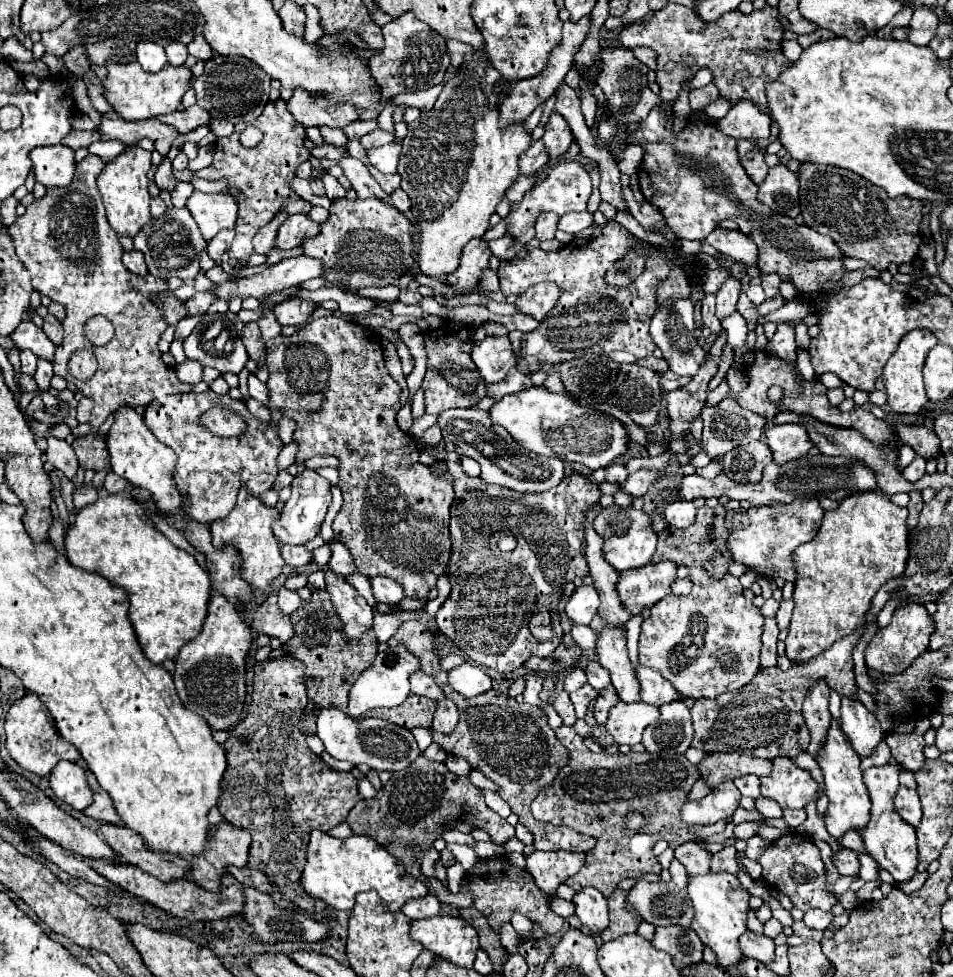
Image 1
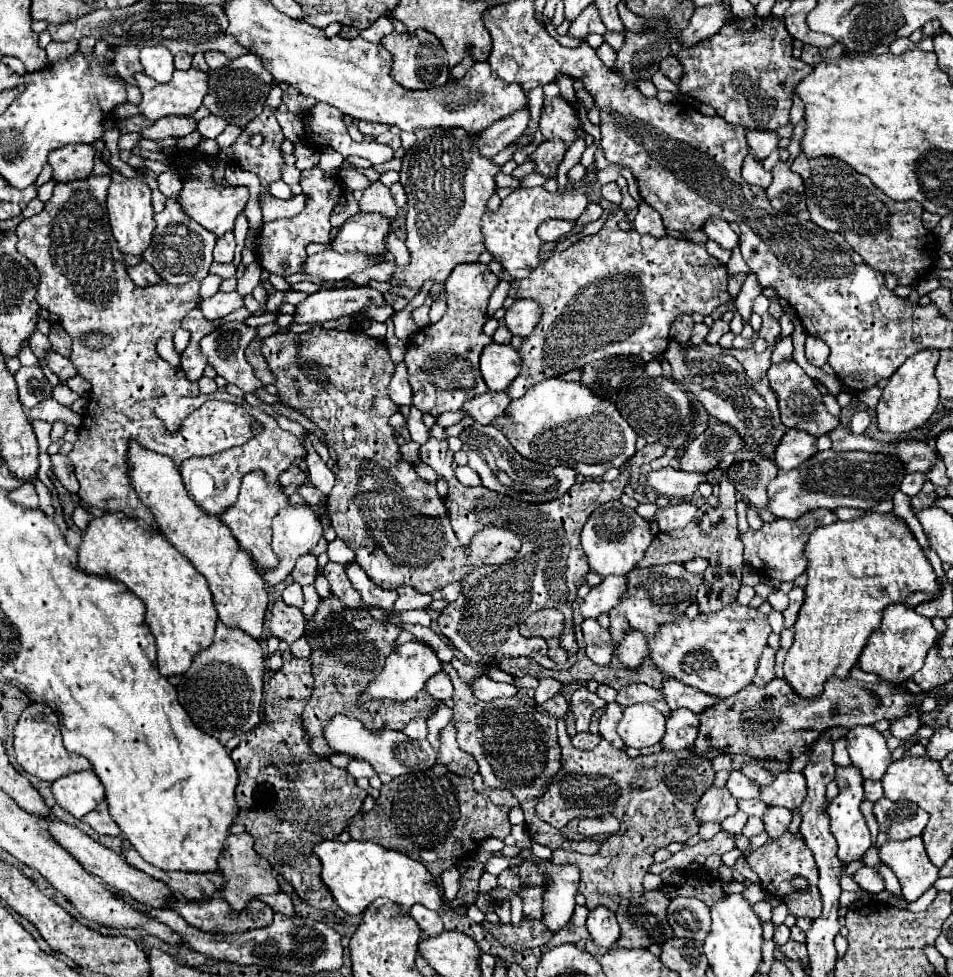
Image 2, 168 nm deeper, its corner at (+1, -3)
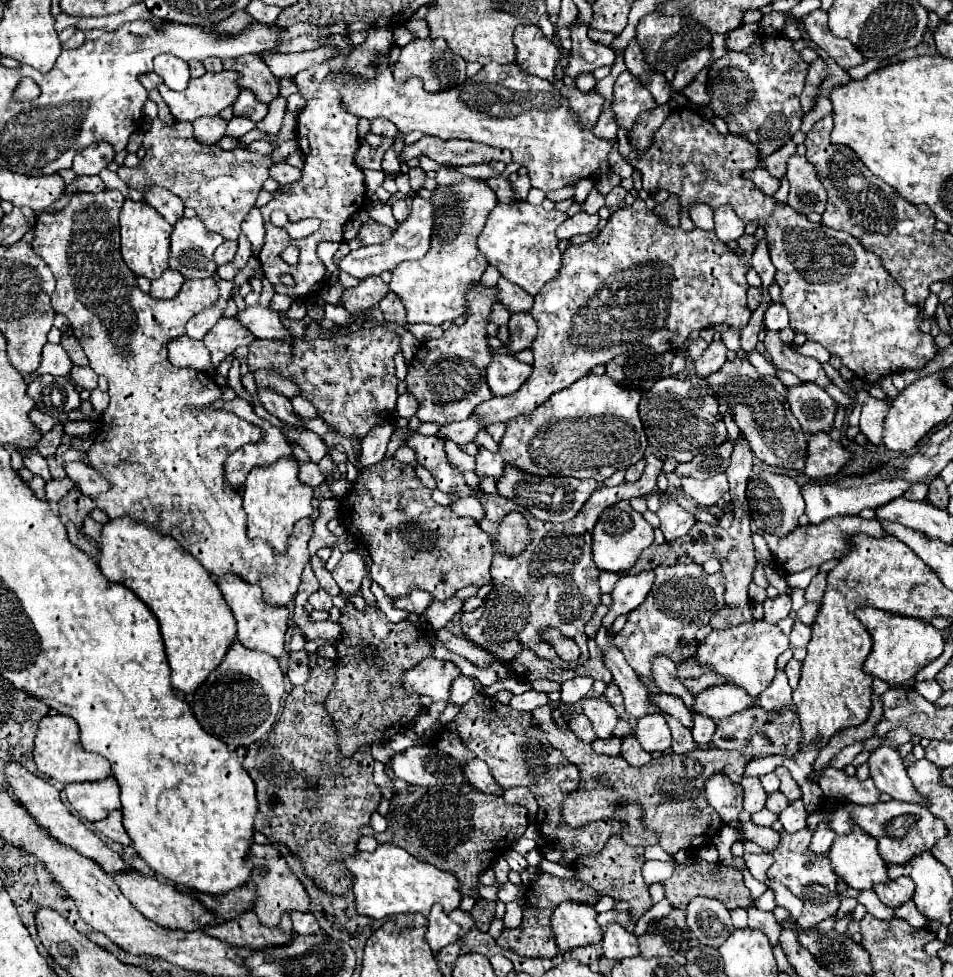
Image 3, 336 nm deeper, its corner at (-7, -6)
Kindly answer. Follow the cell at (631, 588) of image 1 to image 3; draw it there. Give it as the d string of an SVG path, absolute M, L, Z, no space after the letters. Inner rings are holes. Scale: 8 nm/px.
M699 564L661 566L655 570L653 592L627 616L627 624L615 634L617 648L625 654L627 664L643 678L651 678L651 664L657 656L667 656L675 664L697 656L697 630L709 624L711 616L725 608L725 576L707 574Z

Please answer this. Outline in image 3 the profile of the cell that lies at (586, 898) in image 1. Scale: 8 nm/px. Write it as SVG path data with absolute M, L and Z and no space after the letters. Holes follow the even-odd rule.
M611 924L611 926L605 928L601 948L603 948L605 956L611 958L611 960L623 960L623 958L639 956L635 934L627 932L619 924Z

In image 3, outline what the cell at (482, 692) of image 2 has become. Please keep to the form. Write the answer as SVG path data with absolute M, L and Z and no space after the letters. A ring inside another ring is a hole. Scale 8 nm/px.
M529 690L525 694L517 694L511 698L511 708L519 710L519 712L533 712L535 708L539 706L545 706L549 704L549 696L543 694L543 692L537 692L537 690Z

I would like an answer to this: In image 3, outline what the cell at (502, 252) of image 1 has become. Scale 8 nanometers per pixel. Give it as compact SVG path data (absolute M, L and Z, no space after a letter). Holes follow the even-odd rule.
M505 278L497 284L497 302L501 302L511 314L529 312L533 308L533 296L525 294L523 288L517 288L517 284L509 284Z

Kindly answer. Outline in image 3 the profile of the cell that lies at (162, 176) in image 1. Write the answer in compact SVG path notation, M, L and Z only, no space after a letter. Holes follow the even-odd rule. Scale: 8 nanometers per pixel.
M183 218L173 228L169 266L185 278L213 276L217 270L213 254L221 242L223 236L209 232L201 220Z

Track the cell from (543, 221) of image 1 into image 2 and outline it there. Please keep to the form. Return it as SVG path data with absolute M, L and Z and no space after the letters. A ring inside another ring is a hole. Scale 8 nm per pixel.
M551 219L551 221L545 221L545 223L539 225L537 235L539 235L539 239L541 239L543 243L547 243L547 241L555 241L555 239L559 239L559 237L569 235L571 229L573 229L573 225L575 225L575 221Z

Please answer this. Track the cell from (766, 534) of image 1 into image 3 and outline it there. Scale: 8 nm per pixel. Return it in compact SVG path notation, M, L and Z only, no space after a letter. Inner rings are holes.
M837 516L833 520L825 520L825 524L819 524L819 526L813 526L813 524L811 526L799 526L785 540L781 540L777 536L769 536L769 534L763 534L763 538L769 544L775 560L777 560L779 570L793 574L793 572L801 572L809 566L821 566L827 560L841 558L843 554L849 552L849 538L855 534L867 534L867 536L881 538L881 536L887 536L889 532L885 532L877 520L865 520L859 516Z

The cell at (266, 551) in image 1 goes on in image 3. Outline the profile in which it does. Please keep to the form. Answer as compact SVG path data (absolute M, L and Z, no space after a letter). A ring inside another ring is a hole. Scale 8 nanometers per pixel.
M281 456L267 468L253 468L243 486L243 510L247 514L247 536L263 536L279 554L285 554L287 538L297 520L311 516L313 488L299 480L295 456Z

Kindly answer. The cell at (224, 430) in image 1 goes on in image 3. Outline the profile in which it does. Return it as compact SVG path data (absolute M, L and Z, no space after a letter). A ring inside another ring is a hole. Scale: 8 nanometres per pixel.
M105 190L105 192L99 192L99 194L85 194L85 192L83 192L83 194L77 194L77 196L71 198L71 202L69 202L61 212L55 212L55 214L43 212L43 214L39 216L39 222L37 222L37 228L35 228L35 238L33 238L33 250L35 250L35 254L37 254L39 258L45 260L45 264L51 268L51 272L53 272L53 276L55 276L55 280L57 280L57 288L55 288L55 292L51 294L51 306L53 306L53 310L69 318L69 322L71 322L71 326L73 326L73 334L79 338L79 342L81 342L81 346L83 346L83 350L85 350L85 354L87 354L87 358L89 358L89 362L91 362L91 368L93 368L99 376L107 376L107 378L109 378L109 396L111 396L111 400L109 400L107 410L101 414L103 426L99 426L99 432L97 432L97 436L93 438L93 446L91 446L91 450L87 452L87 458L91 460L91 466L93 466L97 472L101 472L101 474L111 482L111 490L95 498L97 508L99 508L101 512L105 512L109 518L129 516L129 518L133 518L133 520L137 520L137 522L141 522L141 524L147 524L147 526L151 526L151 528L157 528L161 534L173 536L187 552L191 552L191 554L201 562L201 566L203 566L211 576L223 576L223 574L239 576L241 580L245 580L245 582L249 582L249 584L261 586L265 604L269 604L269 606L287 606L287 604L295 598L297 588L299 588L299 584L301 584L303 566L305 566L307 560L311 558L311 556L309 556L309 550L307 550L307 542L309 542L309 538L311 538L311 534L313 534L313 522L311 522L309 518L296 522L293 532L288 539L287 554L277 554L267 543L261 542L261 540L255 540L255 542L253 542L253 540L247 538L247 532L245 532L247 520L245 520L245 512L243 512L243 508L241 508L241 494L239 494L239 490L235 490L235 488L231 488L231 486L227 484L225 474L223 474L223 464L225 464L227 456L233 454L237 448L245 446L247 442L259 442L261 436L263 436L263 432L261 432L261 428L257 428L257 426L253 426L253 424L247 424L245 420L233 416L233 414L227 412L227 410L221 410L221 408L219 408L219 410L213 410L213 412L205 412L205 408L207 408L209 404L219 402L221 396L223 396L223 392L221 392L219 384L215 382L215 378L209 376L207 372L199 372L199 370L195 370L195 368L177 368L177 366L173 366L173 364L169 362L169 358L167 358L167 344L169 344L171 340L175 340L175 338L179 338L179 336L185 334L185 324L189 322L189 318L193 318L193 316L195 316L197 312L201 312L203 308L215 304L215 300L217 300L217 296L219 296L219 288L217 288L217 284L215 284L213 278L203 278L203 280L201 280L201 278L193 278L193 280L187 280L187 282L183 284L179 296L177 296L177 298L171 298L171 300L157 300L157 298L153 298L153 296L143 294L143 292L139 290L139 286L137 286L137 278L133 276L133 272L129 272L129 268L125 266L125 262L123 262L123 258L121 258L121 254L119 254L119 210L121 210L123 202L125 202L125 198L121 196L119 190Z

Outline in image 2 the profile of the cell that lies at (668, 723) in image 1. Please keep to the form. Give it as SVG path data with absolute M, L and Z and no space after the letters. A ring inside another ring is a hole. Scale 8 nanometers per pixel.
M677 709L671 711L667 717L665 735L661 739L661 749L665 751L679 751L693 745L699 729L699 719L695 713L689 713L689 709Z

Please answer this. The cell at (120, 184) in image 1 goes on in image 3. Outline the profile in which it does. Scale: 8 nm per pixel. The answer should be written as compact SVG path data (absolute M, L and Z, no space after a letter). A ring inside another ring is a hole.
M125 200L121 208L121 256L127 268L135 276L143 276L149 280L159 278L169 268L171 232L173 226L165 224L165 220L161 220L161 214L153 210L147 202Z

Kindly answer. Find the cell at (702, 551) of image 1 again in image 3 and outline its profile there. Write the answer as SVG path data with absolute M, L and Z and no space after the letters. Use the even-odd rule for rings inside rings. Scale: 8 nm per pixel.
M739 436L739 440L733 442L735 450L731 454L731 464L725 470L725 474L729 476L729 484L731 484L731 504L733 504L733 524L731 528L723 530L719 526L709 526L709 524L695 524L691 528L689 534L673 540L673 542L663 542L663 544L651 544L647 546L641 556L637 558L637 562L633 564L633 568L629 568L629 574L637 574L641 570L653 570L657 566L673 566L673 564L703 564L709 558L717 558L721 562L721 570L725 572L725 580L727 580L727 590L725 590L725 602L729 608L717 612L717 616L713 616L713 620L709 622L713 630L725 630L743 622L753 622L753 614L751 614L751 602L747 596L747 586L753 580L753 570L755 570L755 548L753 548L753 540L751 540L751 530L749 530L749 504L747 504L747 496L745 496L745 488L747 488L747 480L751 478L751 466L753 466L753 452L749 442Z

